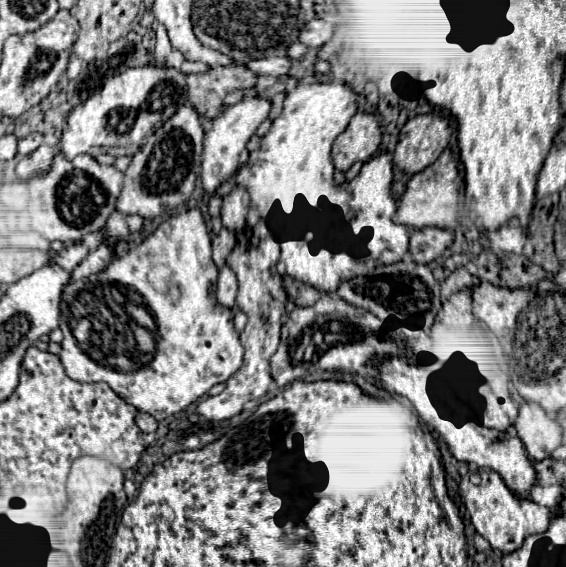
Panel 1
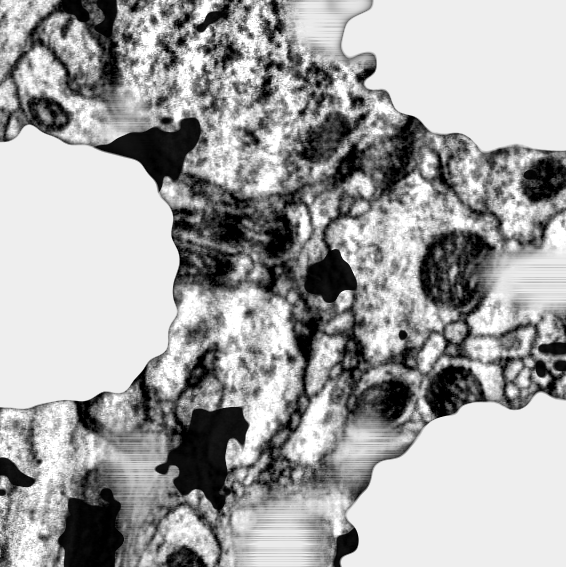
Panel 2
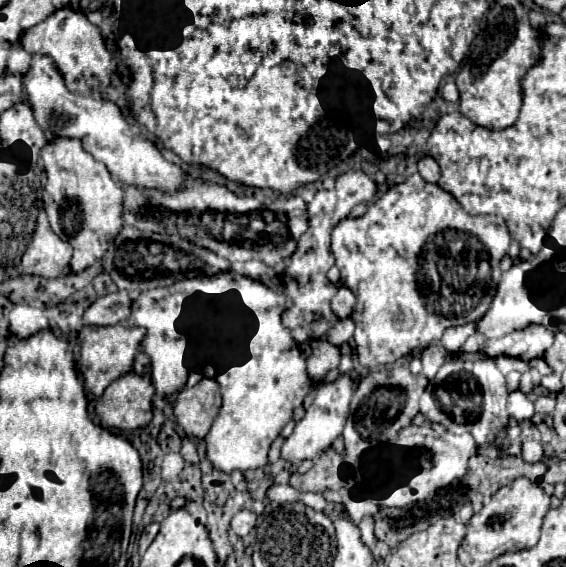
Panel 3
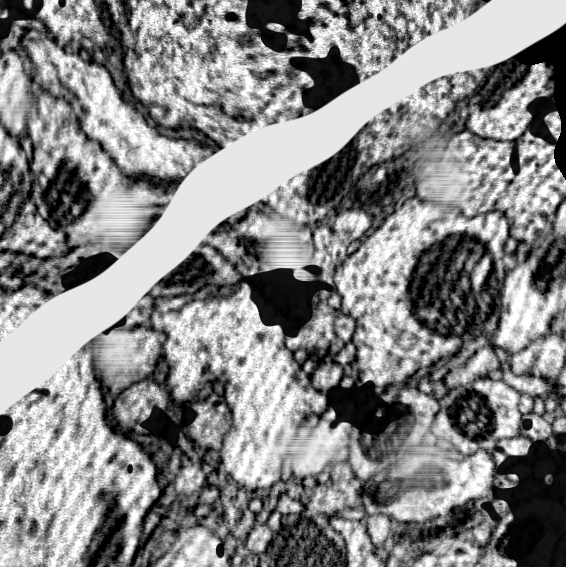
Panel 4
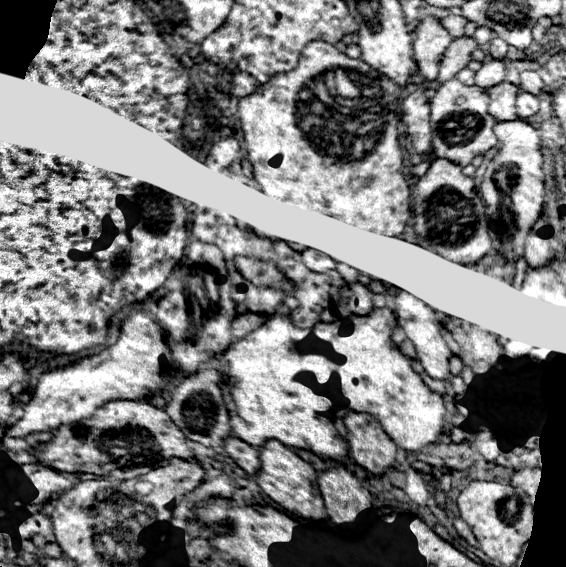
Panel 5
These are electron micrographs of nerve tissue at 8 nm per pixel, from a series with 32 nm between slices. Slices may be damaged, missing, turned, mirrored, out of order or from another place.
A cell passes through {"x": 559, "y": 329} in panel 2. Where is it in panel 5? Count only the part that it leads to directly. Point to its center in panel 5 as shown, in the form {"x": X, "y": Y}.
{"x": 456, "y": 23}

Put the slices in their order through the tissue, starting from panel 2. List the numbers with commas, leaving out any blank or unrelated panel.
2, 3, 1, 4, 5

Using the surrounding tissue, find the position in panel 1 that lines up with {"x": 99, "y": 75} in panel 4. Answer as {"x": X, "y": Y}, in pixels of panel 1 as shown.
{"x": 458, "y": 451}

